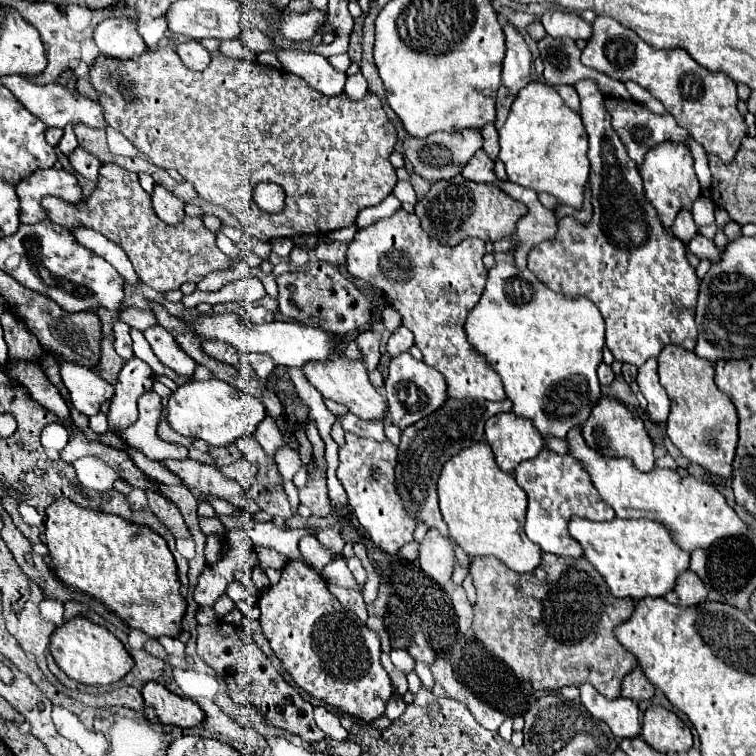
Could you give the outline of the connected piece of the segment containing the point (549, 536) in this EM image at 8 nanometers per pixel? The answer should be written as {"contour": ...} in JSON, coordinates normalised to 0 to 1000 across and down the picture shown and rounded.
{"contour":[[[717,595],[709,606],[693,608],[683,622],[680,632],[685,643],[698,653],[698,680],[693,704],[696,709],[717,725],[717,730],[728,730],[746,738],[767,738],[770,728],[765,717],[759,717],[751,706],[754,683],[770,683],[780,688],[810,688],[812,675],[802,669],[794,659],[778,622],[767,608],[751,601],[735,601],[730,595]]]}

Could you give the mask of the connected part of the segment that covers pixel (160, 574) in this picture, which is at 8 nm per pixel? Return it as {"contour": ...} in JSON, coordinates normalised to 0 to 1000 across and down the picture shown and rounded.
{"contour":[[[79,659],[61,672],[61,722],[69,743],[69,759],[90,778],[106,780],[127,794],[132,794],[143,807],[161,817],[172,817],[172,831],[193,836],[198,844],[209,841],[235,841],[241,836],[241,817],[246,810],[246,794],[238,788],[238,767],[233,757],[233,743],[222,728],[217,712],[201,706],[201,701],[167,690],[156,683],[143,683],[135,677],[114,675],[98,664]]]}

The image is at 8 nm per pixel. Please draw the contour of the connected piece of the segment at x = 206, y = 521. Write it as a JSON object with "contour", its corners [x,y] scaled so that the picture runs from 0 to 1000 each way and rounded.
{"contour":[[[265,685],[265,698],[272,709],[291,706],[291,704],[294,704],[294,709],[299,709],[299,698],[288,685]]]}

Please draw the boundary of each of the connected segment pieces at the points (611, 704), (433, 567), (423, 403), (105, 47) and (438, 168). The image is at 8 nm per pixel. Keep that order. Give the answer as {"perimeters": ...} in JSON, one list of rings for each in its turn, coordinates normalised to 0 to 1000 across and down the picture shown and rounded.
{"perimeters":[[[[780,905],[767,907],[767,926],[775,934],[775,939],[791,950],[799,952],[810,971],[817,976],[839,976],[847,968],[847,942],[841,929],[831,923],[815,923],[804,926],[796,918],[791,918]]],[[[566,701],[561,717],[556,720],[556,754],[563,757],[581,774],[595,770],[601,751],[601,728],[598,717],[587,712],[579,701]]],[[[534,466],[524,474],[519,474],[519,479],[513,484],[513,500],[511,500],[508,516],[511,516],[511,534],[513,534],[513,556],[519,561],[524,561],[529,569],[534,569],[537,563],[553,558],[556,553],[571,548],[593,526],[587,497],[579,489],[574,489],[571,484],[561,481],[558,476],[545,474],[542,466]]],[[[143,24],[124,42],[132,71],[153,79],[177,79],[193,69],[193,58],[169,24]]],[[[614,172],[611,177],[569,177],[563,183],[534,183],[532,185],[534,196],[534,209],[545,217],[548,230],[566,241],[579,241],[579,238],[598,238],[611,228],[611,222],[619,217],[619,212],[627,206],[630,198],[638,196],[638,177],[630,172]]]]}

